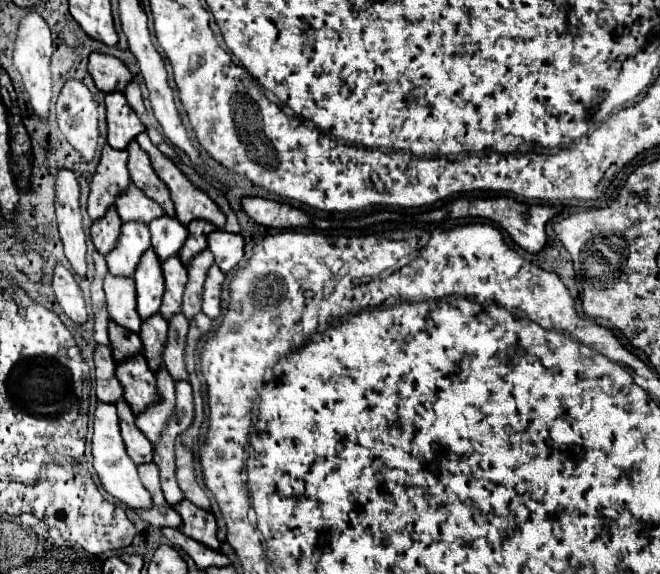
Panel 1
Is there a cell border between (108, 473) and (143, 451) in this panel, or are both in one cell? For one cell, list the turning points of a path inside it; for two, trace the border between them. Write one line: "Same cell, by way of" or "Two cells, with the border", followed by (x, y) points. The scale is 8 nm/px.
Two cells, with the border (115, 404), (119, 416), (121, 437), (123, 438), (123, 443), (125, 444), (127, 455), (129, 455), (129, 457), (135, 462), (135, 465), (138, 466)

